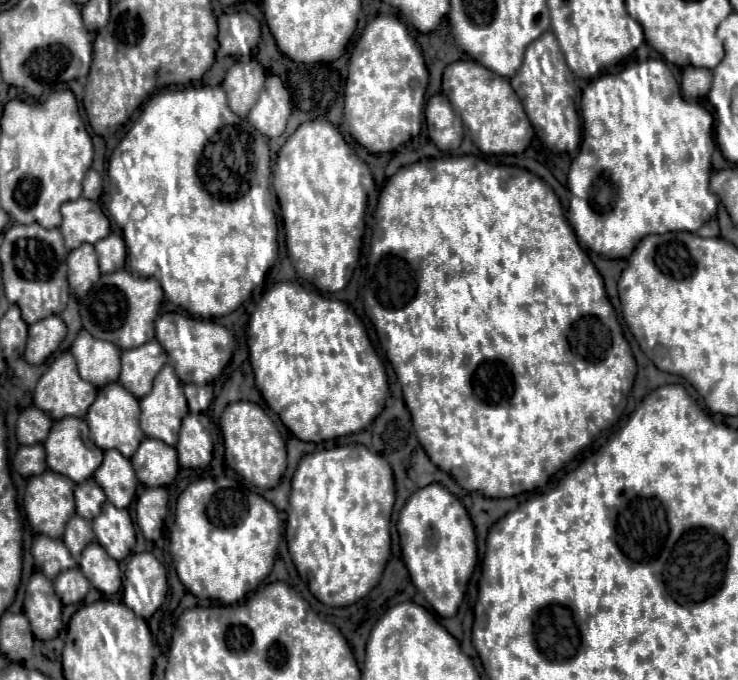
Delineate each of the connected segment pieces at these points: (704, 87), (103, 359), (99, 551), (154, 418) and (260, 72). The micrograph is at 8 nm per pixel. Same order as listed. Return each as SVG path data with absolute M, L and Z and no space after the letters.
M685 67L683 79L681 79L681 91L687 99L705 99L711 89L713 71L709 69L697 69L697 67Z
M81 329L71 345L71 353L77 359L79 375L95 387L103 387L119 379L119 349L109 341L95 339L91 333Z
M93 541L87 545L79 557L79 567L83 575L105 595L113 595L121 587L121 569L119 563L107 555L107 551Z
M167 363L155 377L151 393L141 399L141 429L147 437L175 445L185 413L187 399L183 395L183 383L175 377L173 365Z
M256 59L247 62L236 62L225 75L221 87L227 93L229 107L235 115L247 117L249 109L255 105L259 91L263 89L265 69Z

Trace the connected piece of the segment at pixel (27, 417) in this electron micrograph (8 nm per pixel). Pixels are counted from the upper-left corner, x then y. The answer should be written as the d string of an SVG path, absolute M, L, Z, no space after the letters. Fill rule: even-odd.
M25 409L17 419L17 441L21 445L43 443L51 425L51 417L47 417L47 413L43 413L41 409Z

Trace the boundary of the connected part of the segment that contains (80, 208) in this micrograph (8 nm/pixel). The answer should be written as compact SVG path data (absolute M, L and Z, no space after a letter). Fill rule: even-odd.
M79 197L61 205L61 233L67 249L77 249L81 243L95 243L111 233L109 219L105 217L99 203Z

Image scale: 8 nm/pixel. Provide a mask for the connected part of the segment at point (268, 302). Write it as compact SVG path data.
M299 281L277 283L263 295L251 315L247 343L257 389L297 439L311 443L334 440L361 431L379 415L389 391L385 367L377 357L363 323L345 302L309 291Z

